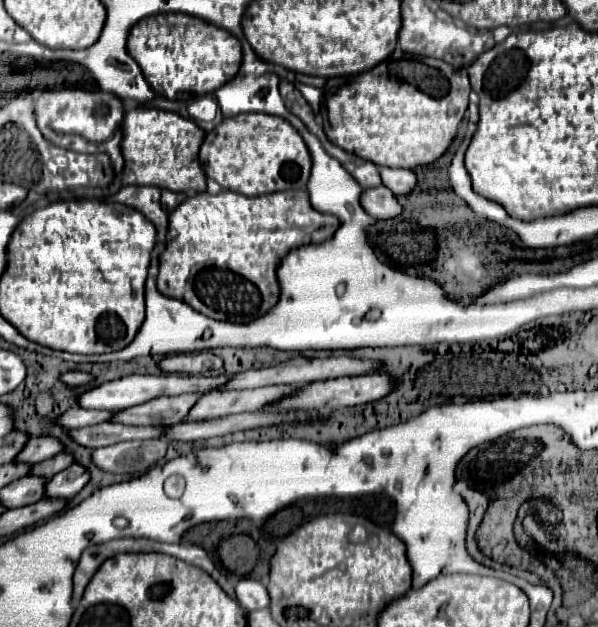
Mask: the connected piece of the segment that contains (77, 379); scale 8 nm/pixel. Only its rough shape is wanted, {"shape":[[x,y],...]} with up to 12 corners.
{"shape":[[64,372],[60,382],[68,386],[82,386],[92,380],[84,372]]}

